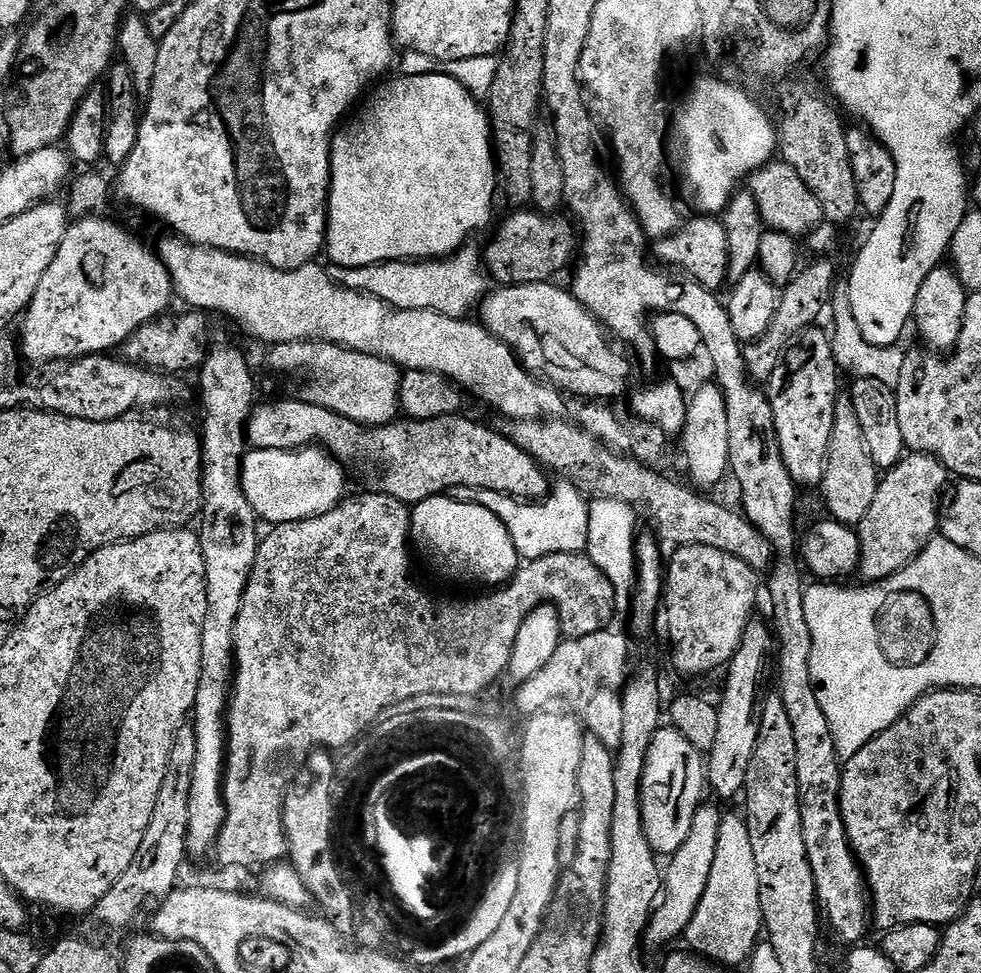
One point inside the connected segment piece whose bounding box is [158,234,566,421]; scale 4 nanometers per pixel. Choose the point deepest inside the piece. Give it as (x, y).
(275, 306)

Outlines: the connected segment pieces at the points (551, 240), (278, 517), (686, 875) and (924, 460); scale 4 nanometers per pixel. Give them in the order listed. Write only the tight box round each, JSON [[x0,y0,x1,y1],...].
[[482,210,577,286],[240,446,345,525],[646,803,722,949],[858,452,950,581]]

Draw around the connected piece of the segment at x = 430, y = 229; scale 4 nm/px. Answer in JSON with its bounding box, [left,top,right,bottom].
[326,71,498,268]

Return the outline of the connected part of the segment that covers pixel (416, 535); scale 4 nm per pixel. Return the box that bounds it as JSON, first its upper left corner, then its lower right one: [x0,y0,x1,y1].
[410,494,522,586]

